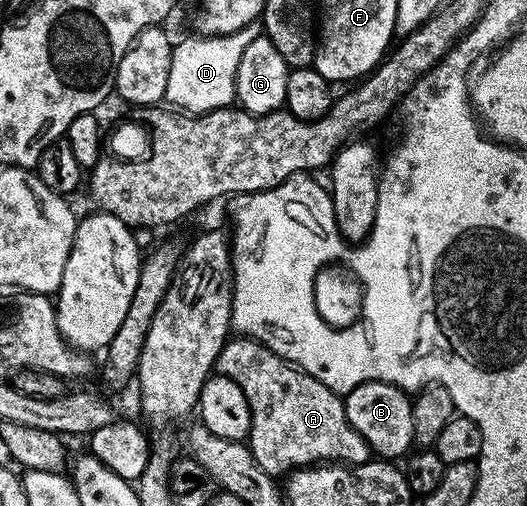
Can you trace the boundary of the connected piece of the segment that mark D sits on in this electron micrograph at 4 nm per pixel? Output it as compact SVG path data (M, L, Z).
M254 21L246 28L238 28L238 32L184 38L180 43L177 41L172 47L170 80L166 84L165 101L193 115L231 105L236 95L238 60L242 60L242 52L246 52L250 40L261 37L261 34L261 23Z

